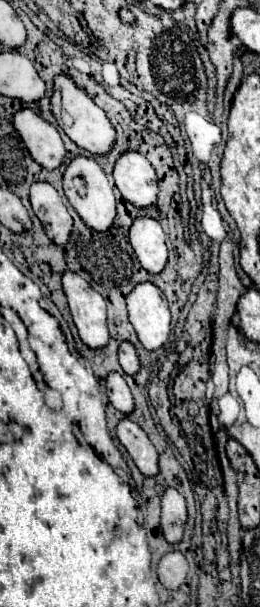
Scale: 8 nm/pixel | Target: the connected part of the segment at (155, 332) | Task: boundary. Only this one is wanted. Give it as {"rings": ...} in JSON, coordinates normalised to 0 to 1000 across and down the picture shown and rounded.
{"rings":[[[585,465],[531,468],[485,491],[500,530],[562,577],[615,573],[654,554],[654,507],[638,488]]]}

